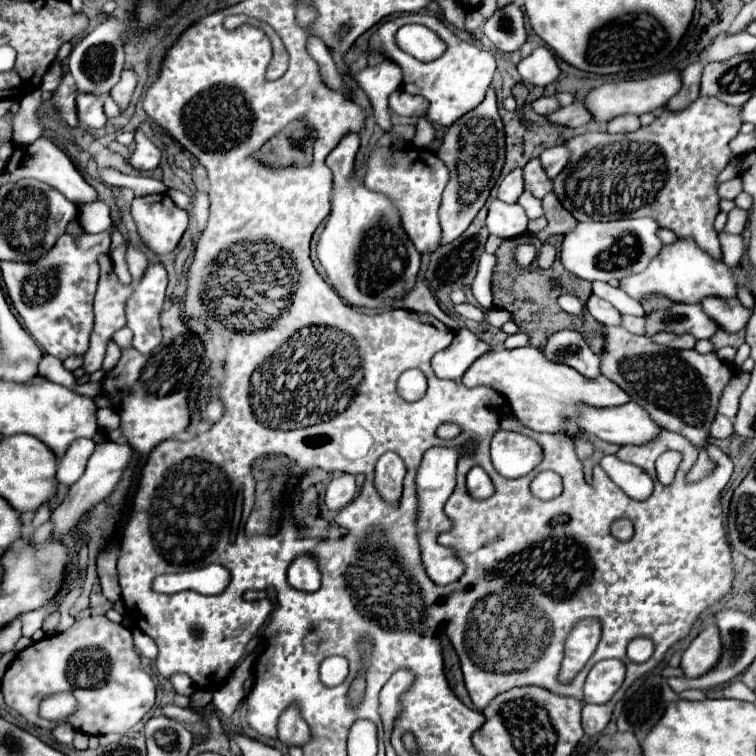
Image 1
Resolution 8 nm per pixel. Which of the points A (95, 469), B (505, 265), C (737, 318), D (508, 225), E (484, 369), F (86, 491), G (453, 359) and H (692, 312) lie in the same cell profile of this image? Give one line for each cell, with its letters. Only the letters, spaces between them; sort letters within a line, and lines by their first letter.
A F
B
C
D
E
G
H

